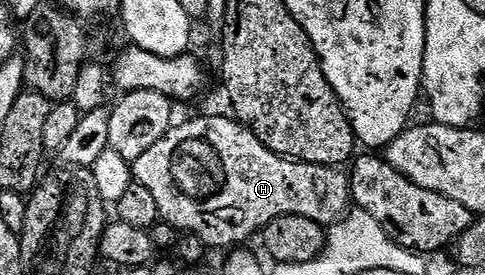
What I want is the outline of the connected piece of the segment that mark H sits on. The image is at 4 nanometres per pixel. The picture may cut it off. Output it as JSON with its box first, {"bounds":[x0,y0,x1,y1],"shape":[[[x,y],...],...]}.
{"bounds":[132,116,353,250],"shape":[[[201,116],[186,124],[178,123],[162,140],[155,142],[143,158],[132,161],[132,179],[151,190],[164,223],[175,226],[180,233],[198,235],[210,249],[229,250],[249,242],[245,240],[256,232],[258,235],[280,216],[311,218],[322,226],[332,226],[345,219],[351,208],[353,190],[350,177],[346,173],[344,176],[340,167],[286,160],[263,146],[250,128],[226,116]]]}

